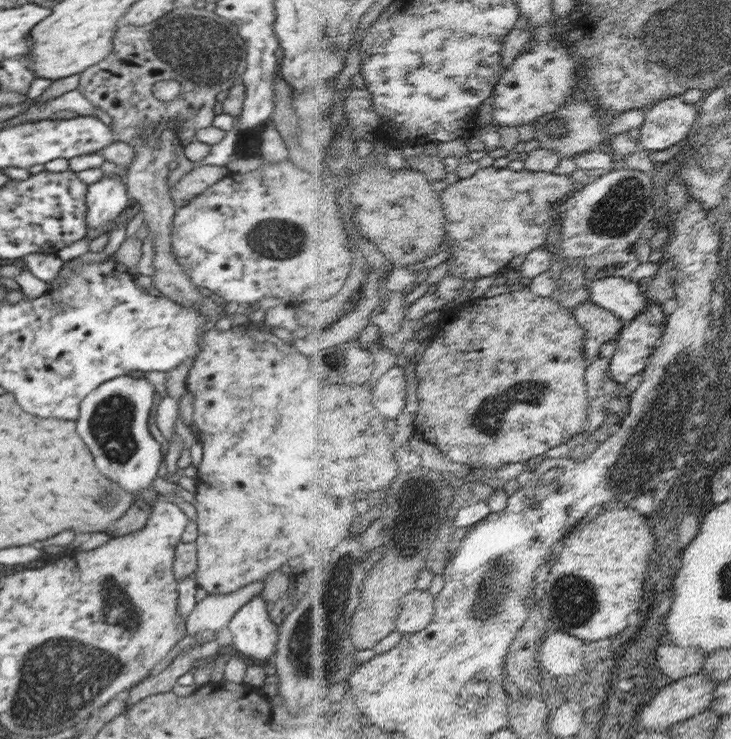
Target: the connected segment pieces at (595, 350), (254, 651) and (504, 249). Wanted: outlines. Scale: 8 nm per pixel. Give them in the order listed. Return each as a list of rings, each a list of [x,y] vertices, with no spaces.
[[[591,298],[574,310],[579,323],[587,329],[585,339],[588,364],[594,364],[602,354],[604,344],[618,340],[625,324],[620,316],[594,303]]]
[[[262,594],[251,598],[227,624],[232,633],[232,645],[243,657],[256,660],[274,658],[278,626],[270,620]]]
[[[493,165],[481,168],[471,177],[450,185],[441,195],[447,216],[445,226],[448,230],[443,250],[452,249],[450,274],[458,279],[476,281],[500,273],[518,256],[527,257],[538,248],[546,247],[550,232],[560,223],[557,206],[575,195],[576,185],[577,182],[571,174],[536,172],[528,168],[514,171],[512,168],[497,168]]]

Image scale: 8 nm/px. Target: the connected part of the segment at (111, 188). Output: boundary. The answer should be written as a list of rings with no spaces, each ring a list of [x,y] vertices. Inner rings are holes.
[[[117,174],[102,175],[100,180],[87,186],[88,234],[94,235],[109,229],[114,219],[130,202],[127,184]]]

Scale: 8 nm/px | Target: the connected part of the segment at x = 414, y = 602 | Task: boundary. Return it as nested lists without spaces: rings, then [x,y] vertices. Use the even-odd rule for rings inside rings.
[[[414,589],[403,598],[398,628],[405,634],[416,634],[428,628],[435,619],[437,598],[431,591]]]

